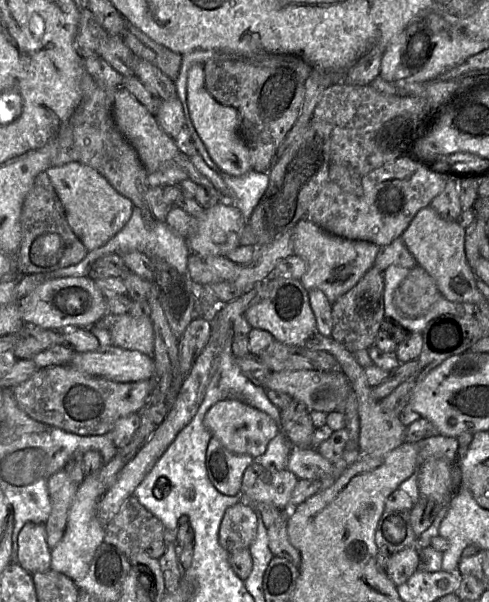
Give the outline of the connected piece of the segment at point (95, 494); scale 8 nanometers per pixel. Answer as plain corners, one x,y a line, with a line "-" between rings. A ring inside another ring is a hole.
99,471
84,478
69,508
67,526
62,540
51,549
50,568
65,574
73,581
82,579
88,569
97,547
103,542
105,526
96,515
96,506
106,489
99,479

